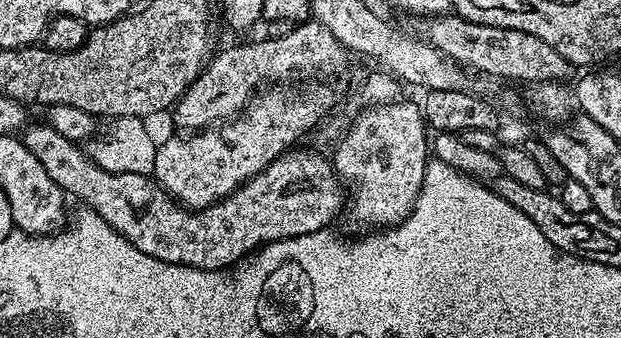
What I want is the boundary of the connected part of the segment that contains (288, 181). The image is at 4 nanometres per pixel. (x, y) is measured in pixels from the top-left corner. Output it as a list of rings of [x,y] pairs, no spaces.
[[[40,121],[40,123],[33,123],[30,122],[28,126],[24,128],[23,131],[23,141],[27,145],[27,149],[31,149],[31,153],[36,157],[36,159],[42,163],[43,169],[47,169],[47,174],[51,177],[51,181],[55,185],[59,185],[61,187],[61,190],[65,192],[66,196],[73,197],[75,195],[77,198],[82,199],[84,206],[88,208],[88,210],[94,211],[95,213],[99,213],[99,217],[103,217],[103,221],[107,221],[107,225],[111,225],[115,228],[115,230],[118,231],[120,235],[123,237],[127,237],[127,241],[131,241],[131,245],[135,245],[135,249],[139,249],[143,254],[149,255],[152,257],[152,259],[158,259],[159,261],[163,261],[164,263],[181,263],[185,267],[195,267],[199,269],[200,271],[225,271],[226,269],[232,268],[234,265],[240,264],[242,260],[244,260],[246,257],[252,256],[254,252],[256,252],[258,249],[265,246],[266,243],[274,243],[275,241],[279,241],[280,239],[290,239],[291,237],[299,237],[300,235],[306,235],[307,233],[315,233],[316,231],[323,231],[326,230],[330,226],[329,223],[332,221],[333,218],[336,217],[337,214],[342,214],[343,211],[343,184],[340,179],[337,177],[337,172],[333,170],[332,162],[328,158],[325,159],[323,156],[320,155],[317,151],[297,151],[298,149],[290,149],[285,152],[285,154],[278,157],[275,161],[271,161],[271,165],[267,165],[261,172],[258,173],[258,175],[255,175],[251,177],[246,183],[241,184],[240,187],[237,188],[236,191],[232,191],[232,193],[227,196],[226,199],[221,200],[220,203],[212,203],[209,207],[202,207],[200,209],[190,209],[188,207],[181,206],[180,203],[177,202],[177,200],[173,199],[166,193],[166,191],[161,188],[160,185],[158,185],[156,179],[150,177],[148,174],[142,173],[140,171],[108,171],[107,169],[103,169],[101,166],[99,166],[90,156],[87,154],[86,148],[84,146],[78,145],[76,142],[73,142],[71,140],[68,140],[67,138],[63,137],[62,134],[58,133],[53,129],[49,124],[45,121]]]

